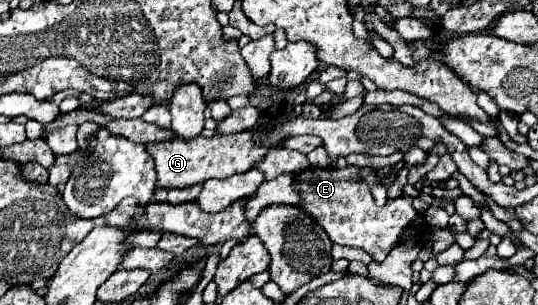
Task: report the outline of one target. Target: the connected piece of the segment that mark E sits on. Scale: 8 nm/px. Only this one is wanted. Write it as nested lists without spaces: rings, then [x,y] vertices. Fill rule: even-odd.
[[[309,167],[295,177],[295,189],[301,193],[301,207],[319,221],[327,231],[329,239],[339,245],[359,247],[367,251],[375,261],[383,261],[387,253],[397,245],[399,235],[417,219],[417,211],[405,199],[387,201],[383,207],[377,207],[369,185],[361,179],[357,167],[345,169],[319,169]]]

